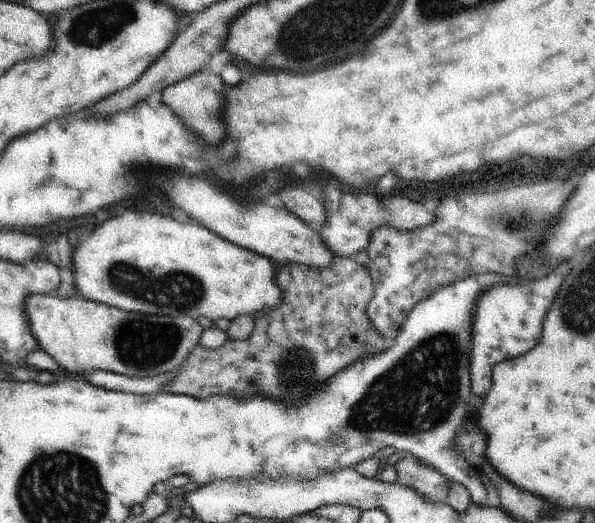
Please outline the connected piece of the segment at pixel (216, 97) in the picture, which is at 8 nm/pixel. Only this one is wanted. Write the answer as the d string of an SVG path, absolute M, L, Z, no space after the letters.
M199 71L199 73L191 75L191 77L175 83L173 87L167 87L163 91L163 103L167 103L185 121L185 125L189 129L195 129L197 133L201 133L203 139L209 145L217 145L225 137L225 127L219 121L221 107L225 105L223 79L219 75L213 75L211 71Z

